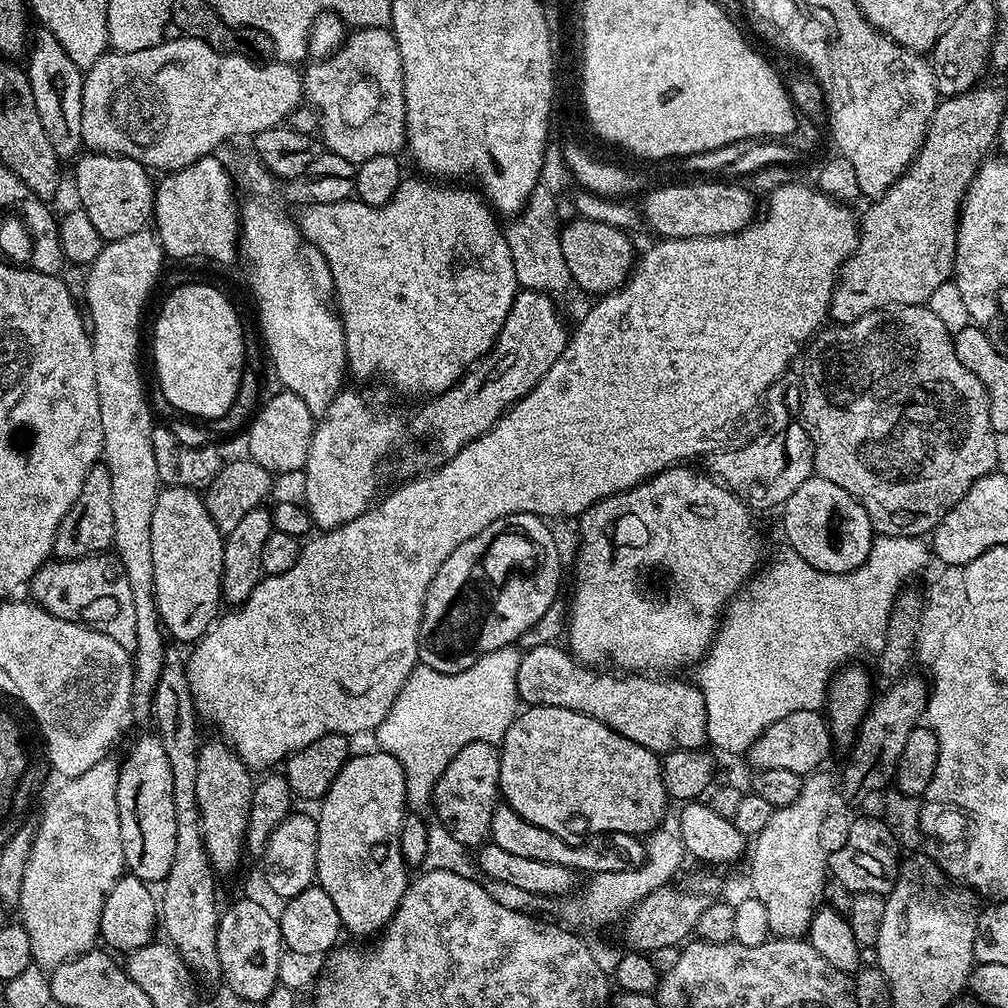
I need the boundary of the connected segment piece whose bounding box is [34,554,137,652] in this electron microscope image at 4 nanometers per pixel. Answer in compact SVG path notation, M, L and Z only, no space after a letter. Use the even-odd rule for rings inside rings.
M101 554L87 556L84 559L50 560L46 562L52 572L37 571L40 576L40 596L34 602L47 610L52 616L62 618L64 621L74 621L88 627L96 625L96 620L88 620L88 616L80 616L80 612L72 612L72 608L80 608L80 592L88 592L88 596L96 596L96 612L100 612L100 620L104 620L104 628L100 633L113 638L123 649L133 651L137 644L135 633L135 607L133 591L126 579L125 568L119 559ZM56 572L68 572L64 580L72 580L72 588L64 588L64 608L56 612L56 604L60 604L60 596L56 596Z

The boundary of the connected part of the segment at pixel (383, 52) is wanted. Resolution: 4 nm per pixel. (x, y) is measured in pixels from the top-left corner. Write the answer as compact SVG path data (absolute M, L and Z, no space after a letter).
M388 28L349 31L336 52L308 66L302 72L304 95L319 115L319 135L327 151L357 166L375 156L405 151L408 131L402 58L396 36Z

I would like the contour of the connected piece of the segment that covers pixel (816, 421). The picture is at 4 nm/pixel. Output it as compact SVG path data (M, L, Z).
M902 304L891 308L879 308L876 312L868 312L859 316L853 324L836 324L832 328L825 327L817 331L814 339L807 345L802 371L802 391L800 394L800 418L804 429L812 439L812 463L815 475L834 482L834 486L842 486L846 494L850 494L866 510L873 529L882 535L927 537L939 524L942 518L956 505L962 497L978 482L978 478L989 476L997 471L996 440L997 433L990 426L990 406L988 395L970 370L958 362L958 354L954 350L953 333L942 326L927 306L918 304Z

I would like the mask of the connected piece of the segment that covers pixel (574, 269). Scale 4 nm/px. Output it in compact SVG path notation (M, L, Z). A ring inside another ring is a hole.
M575 218L563 225L560 229L562 255L571 276L571 283L584 292L593 292L593 297L599 298L615 292L617 288L624 287L628 277L634 271L634 255L632 256L633 238L627 231L616 229L605 222L596 222L585 218Z

